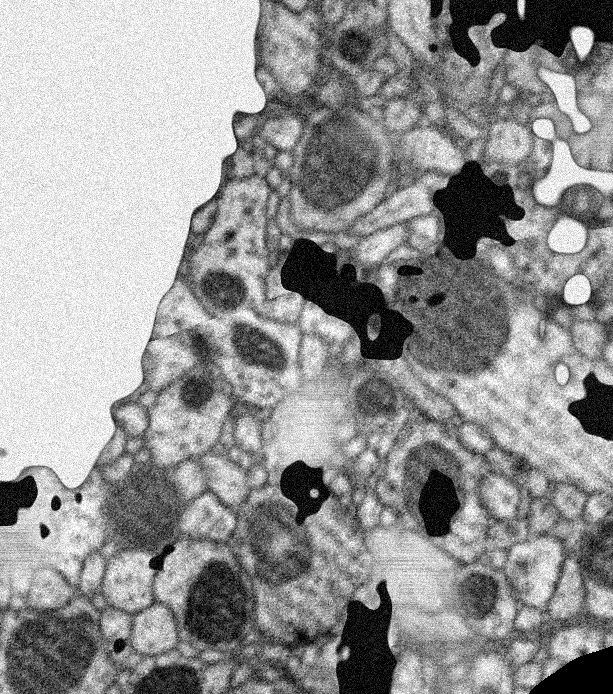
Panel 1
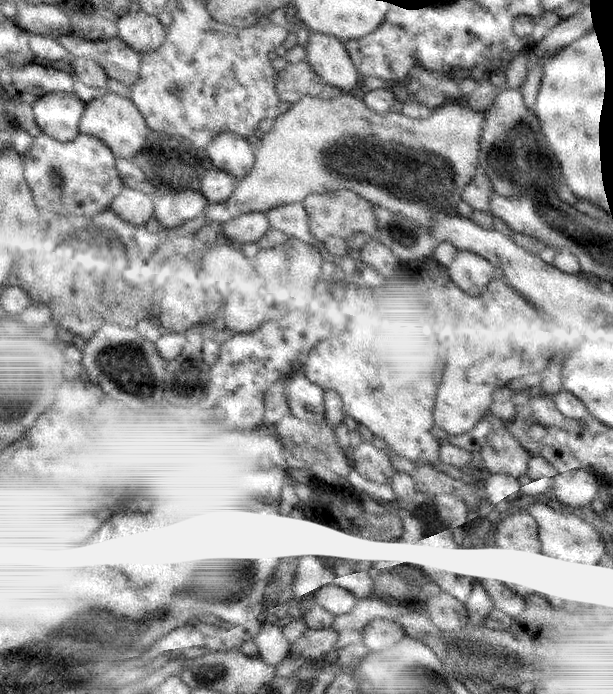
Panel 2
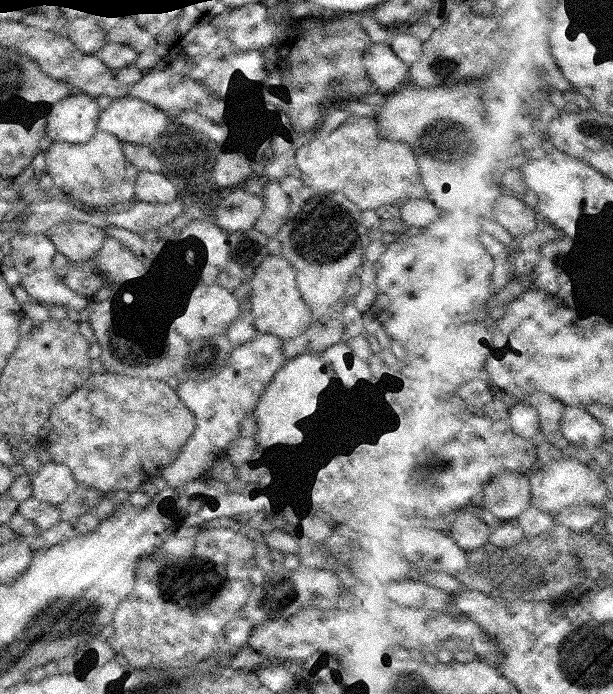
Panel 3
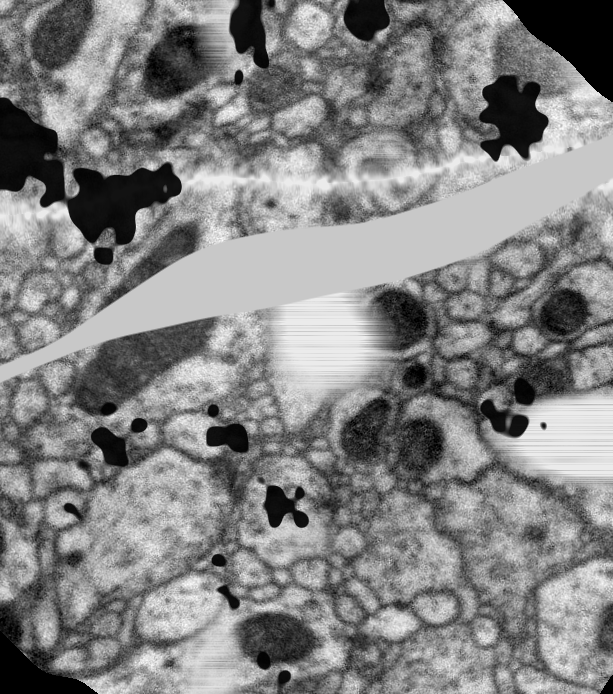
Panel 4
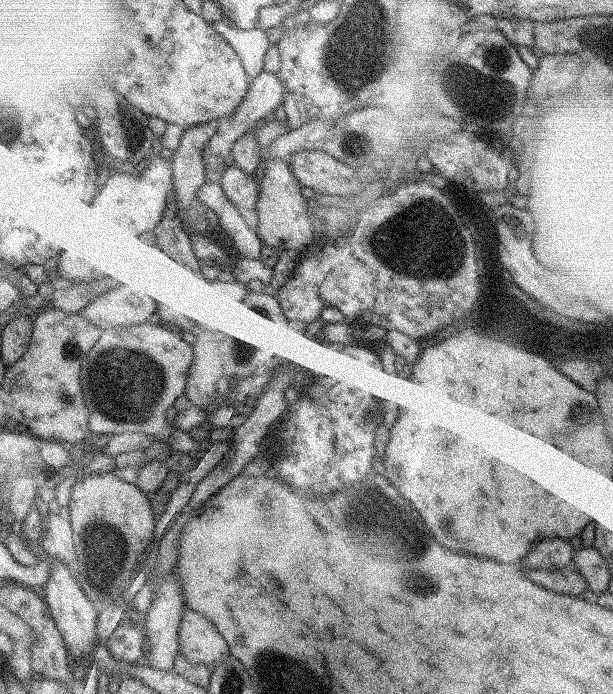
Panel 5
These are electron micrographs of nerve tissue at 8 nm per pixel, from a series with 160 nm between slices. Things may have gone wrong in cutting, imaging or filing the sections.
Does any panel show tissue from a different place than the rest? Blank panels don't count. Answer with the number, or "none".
5

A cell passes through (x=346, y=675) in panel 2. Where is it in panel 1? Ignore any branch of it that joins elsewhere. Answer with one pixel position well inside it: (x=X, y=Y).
(x=509, y=141)

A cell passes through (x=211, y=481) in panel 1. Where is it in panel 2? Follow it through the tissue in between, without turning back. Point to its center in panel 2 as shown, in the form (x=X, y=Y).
(x=410, y=167)

